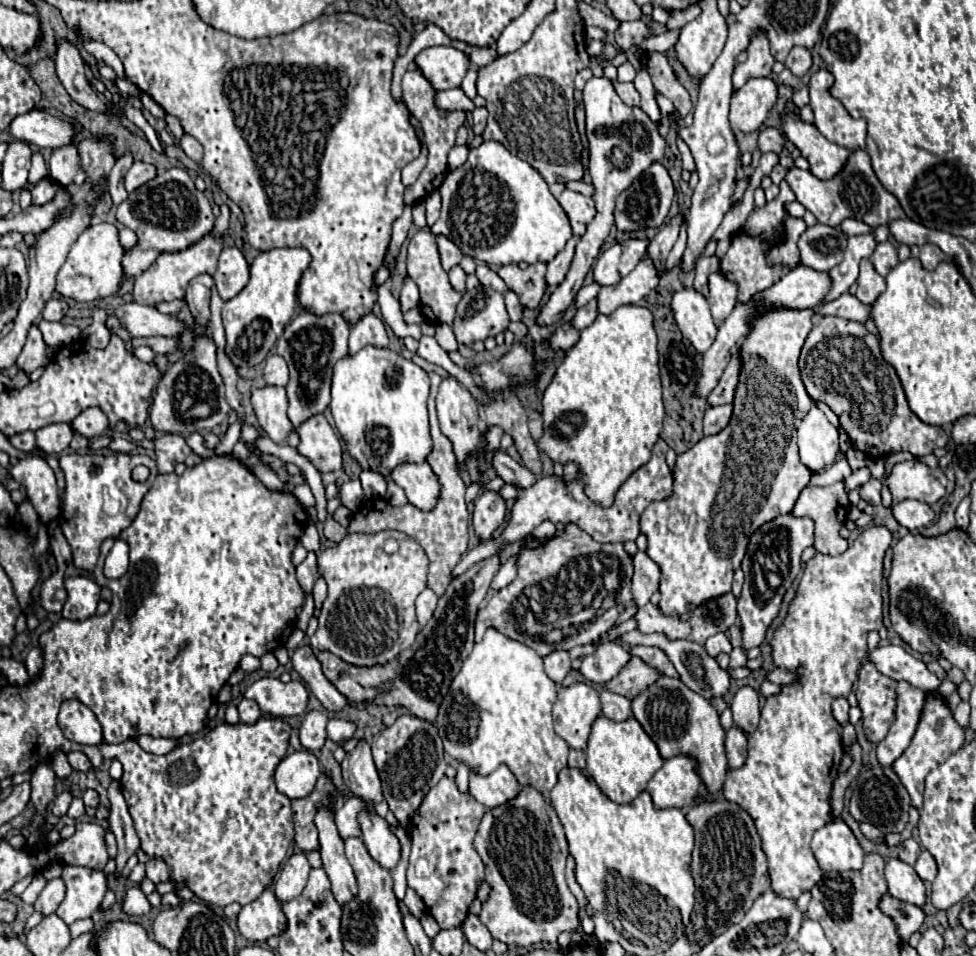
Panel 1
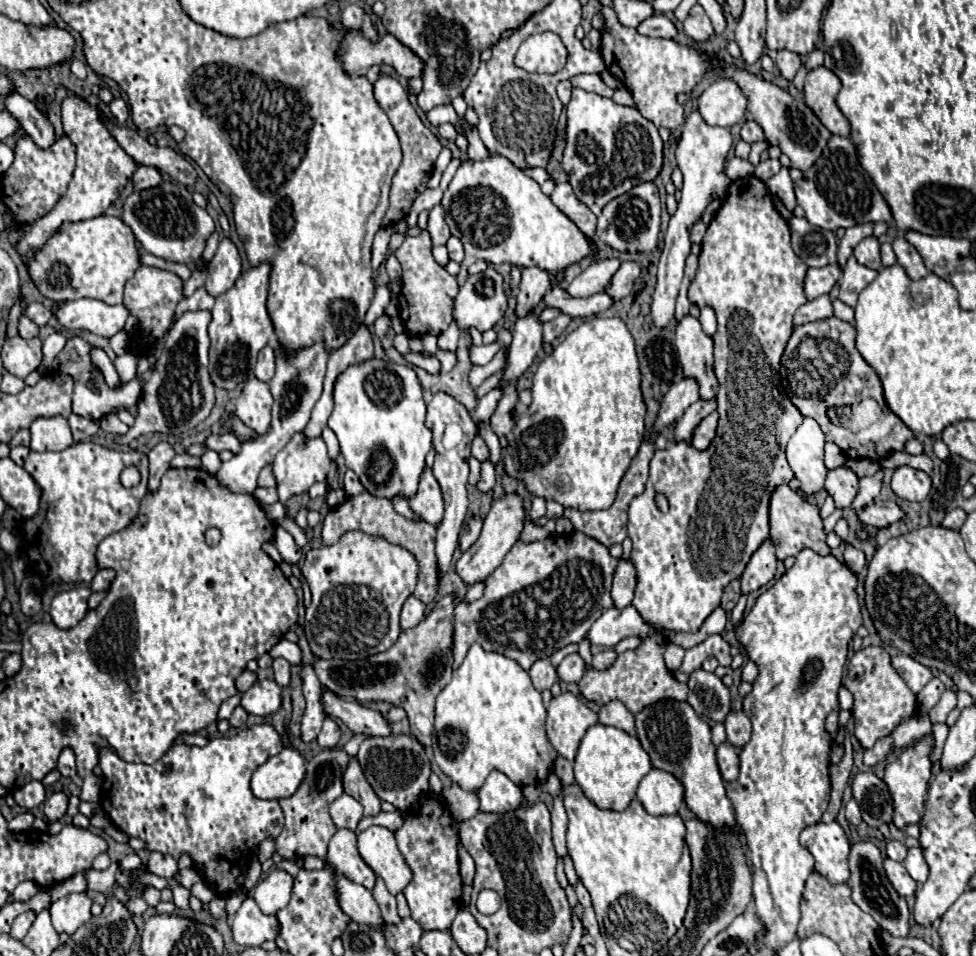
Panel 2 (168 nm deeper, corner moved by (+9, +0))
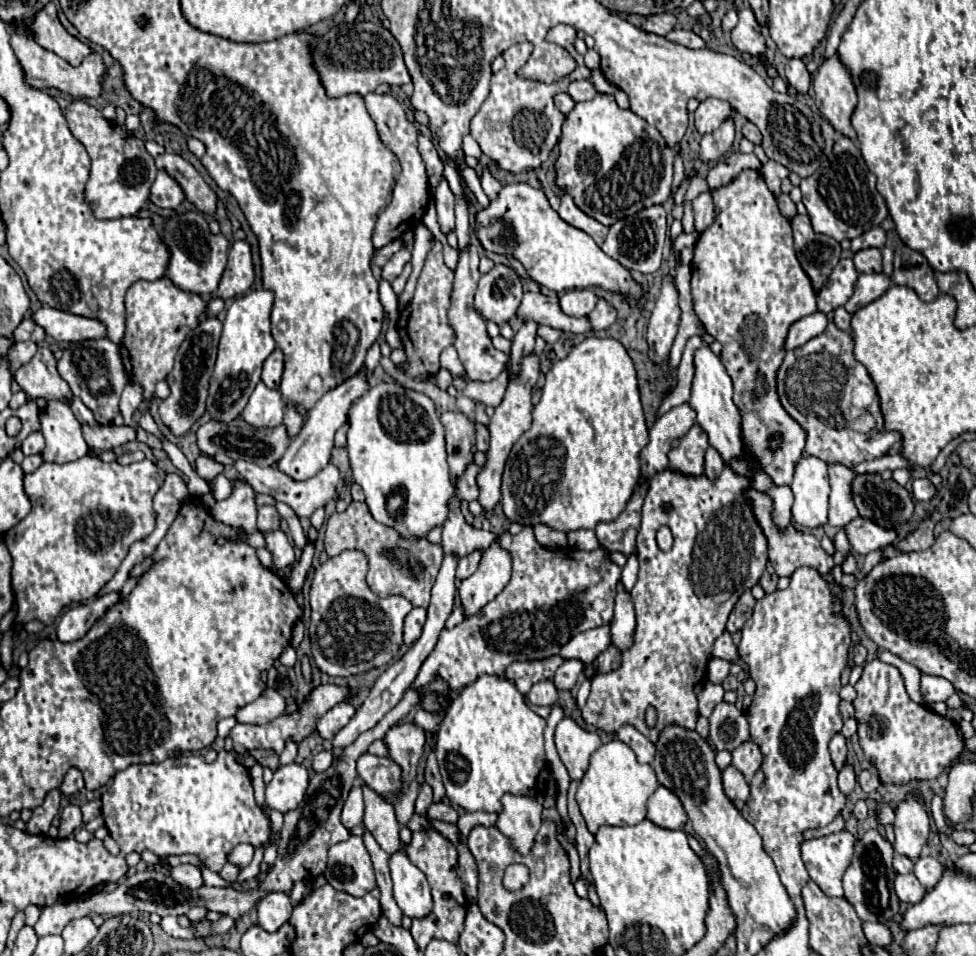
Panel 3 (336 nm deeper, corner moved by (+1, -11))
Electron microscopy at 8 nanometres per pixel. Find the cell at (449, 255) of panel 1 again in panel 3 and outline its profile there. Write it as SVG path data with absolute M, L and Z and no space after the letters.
M444 180L436 192L434 192L434 202L436 202L436 210L438 210L438 224L442 228L444 234L454 230L454 196L448 188L448 182Z

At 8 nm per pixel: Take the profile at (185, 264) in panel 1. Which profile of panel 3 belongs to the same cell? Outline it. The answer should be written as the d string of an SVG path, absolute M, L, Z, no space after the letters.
M162 276L160 280L154 280L154 282L140 280L128 288L128 292L126 292L126 334L122 340L120 354L124 360L124 368L130 374L132 382L138 382L144 388L144 400L150 400L154 396L156 382L164 380L166 374L172 370L172 362L174 362L174 356L176 356L180 344L198 326L198 316L200 316L200 312L204 312L204 308L206 308L206 302L202 296L176 288L176 284L172 284L172 280L166 276Z

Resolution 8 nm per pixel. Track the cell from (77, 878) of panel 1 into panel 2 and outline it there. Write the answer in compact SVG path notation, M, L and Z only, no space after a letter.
M72 893L52 903L50 917L56 933L72 935L80 925L84 925L92 917L90 905L92 905L92 899L86 893Z

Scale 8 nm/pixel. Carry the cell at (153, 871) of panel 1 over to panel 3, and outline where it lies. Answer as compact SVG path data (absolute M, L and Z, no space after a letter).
M180 864L180 866L174 866L170 868L170 876L180 884L180 886L186 886L186 888L200 888L202 886L202 874L198 868L190 866L190 864Z

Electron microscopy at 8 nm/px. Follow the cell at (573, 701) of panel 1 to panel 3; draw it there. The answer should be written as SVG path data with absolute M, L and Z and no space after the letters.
M562 718L562 722L556 726L556 748L560 754L560 760L568 768L570 778L580 780L588 768L590 754L602 744L600 736L596 732L588 732L576 724L572 718Z

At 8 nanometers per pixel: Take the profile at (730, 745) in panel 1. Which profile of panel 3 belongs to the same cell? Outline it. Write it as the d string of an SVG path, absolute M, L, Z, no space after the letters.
M728 766L722 770L722 782L724 782L724 792L726 796L732 800L732 804L740 810L746 800L748 800L748 794L750 794L750 788L748 788L748 782L746 778L742 776L742 772L736 768L736 766Z

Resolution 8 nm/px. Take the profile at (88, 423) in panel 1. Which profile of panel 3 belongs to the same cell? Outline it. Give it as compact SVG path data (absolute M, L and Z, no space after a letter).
M108 338L76 342L68 346L64 350L64 356L58 360L58 372L68 382L72 394L92 410L98 424L102 426L112 424L114 416L118 414L120 394L128 384L128 374L124 372L120 360L120 348L116 344L112 344Z

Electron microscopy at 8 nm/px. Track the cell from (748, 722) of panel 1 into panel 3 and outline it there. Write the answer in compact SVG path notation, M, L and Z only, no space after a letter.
M746 740L744 744L740 744L740 748L732 752L732 764L750 780L762 764L762 752L752 740Z

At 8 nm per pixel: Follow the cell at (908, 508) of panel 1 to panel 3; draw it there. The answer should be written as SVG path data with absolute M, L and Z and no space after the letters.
M856 518L848 524L848 540L852 550L858 554L868 554L872 550L884 548L898 538L898 532L892 528L880 528L880 524L864 518Z

